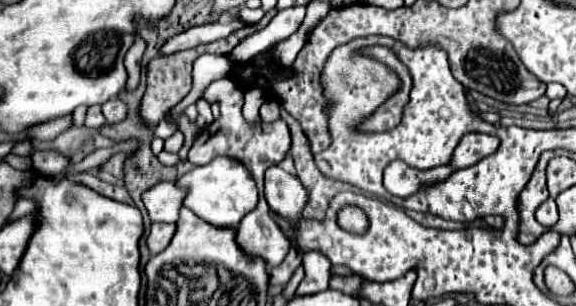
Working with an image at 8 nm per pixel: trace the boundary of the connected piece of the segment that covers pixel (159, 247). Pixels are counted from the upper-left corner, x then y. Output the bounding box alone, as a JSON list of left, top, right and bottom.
[146,222,176,254]

